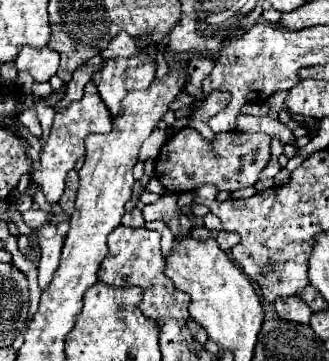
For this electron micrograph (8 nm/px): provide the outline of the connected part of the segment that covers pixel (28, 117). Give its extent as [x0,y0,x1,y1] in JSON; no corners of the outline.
[18,106,42,138]

